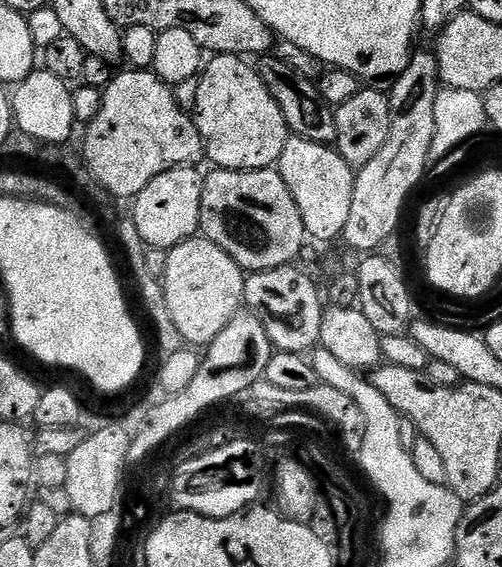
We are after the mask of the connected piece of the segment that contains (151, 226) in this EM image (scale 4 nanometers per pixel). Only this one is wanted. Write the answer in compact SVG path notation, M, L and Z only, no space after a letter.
M182 167L163 171L137 197L132 198L131 220L135 231L139 231L142 245L150 249L173 249L184 241L198 236L201 227L201 204L203 203L202 170L197 167Z

